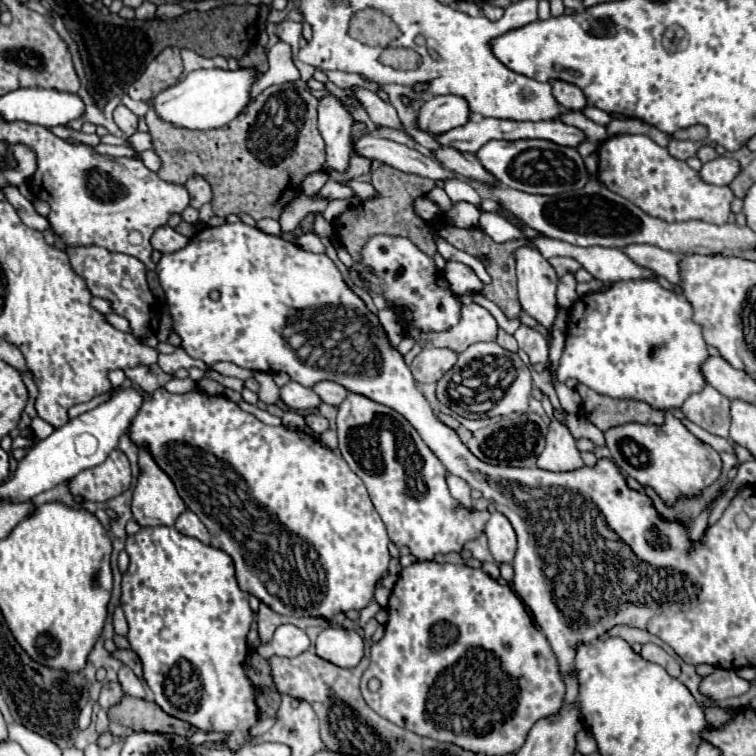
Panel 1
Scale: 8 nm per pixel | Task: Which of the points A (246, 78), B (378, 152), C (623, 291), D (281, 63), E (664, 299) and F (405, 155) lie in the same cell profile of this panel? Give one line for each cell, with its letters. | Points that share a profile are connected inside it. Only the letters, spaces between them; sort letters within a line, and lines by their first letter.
A
B F
C E
D

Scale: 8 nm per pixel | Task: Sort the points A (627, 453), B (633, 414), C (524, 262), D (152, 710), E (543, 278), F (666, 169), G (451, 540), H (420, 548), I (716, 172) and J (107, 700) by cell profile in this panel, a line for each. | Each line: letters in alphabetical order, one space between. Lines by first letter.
A
B
C E
D
F
G H
I
J

